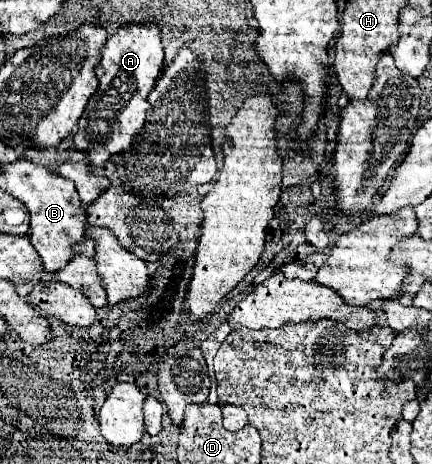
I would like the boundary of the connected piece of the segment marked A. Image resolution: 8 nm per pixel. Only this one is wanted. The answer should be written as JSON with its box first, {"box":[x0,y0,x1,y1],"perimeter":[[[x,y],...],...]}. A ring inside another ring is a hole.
{"box":[74,23,164,167],"perimeter":[[[156,23],[122,25],[104,45],[102,61],[96,67],[100,87],[90,97],[74,133],[74,147],[88,155],[92,167],[104,167],[114,155],[132,147],[136,133],[140,133],[144,125],[144,115],[148,111],[146,99],[160,77],[164,61],[160,29]]]}

